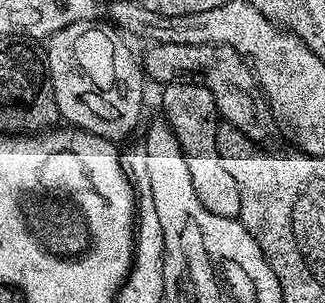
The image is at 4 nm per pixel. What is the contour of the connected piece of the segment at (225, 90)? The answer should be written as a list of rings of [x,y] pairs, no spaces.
[[[152,43],[147,46],[144,57],[142,53],[142,68],[149,78],[152,77],[159,83],[167,83],[173,79],[192,81],[196,85],[206,87],[210,95],[214,95],[217,110],[222,114],[227,124],[240,130],[249,142],[264,141],[268,137],[268,124],[273,124],[274,118],[268,107],[267,97],[262,95],[262,90],[256,84],[256,74],[252,72],[251,64],[241,57],[240,52],[229,45],[183,45],[182,43]]]

